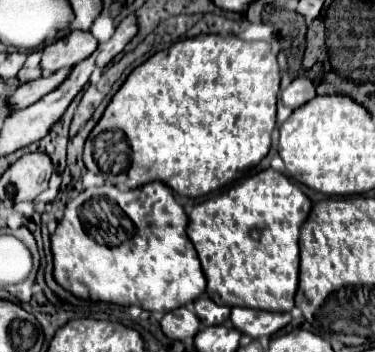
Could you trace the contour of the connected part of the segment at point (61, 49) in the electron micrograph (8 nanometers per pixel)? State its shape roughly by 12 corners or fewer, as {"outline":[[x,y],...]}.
{"outline":[[73,30],[45,46],[41,70],[71,68],[97,48],[91,32]]}

